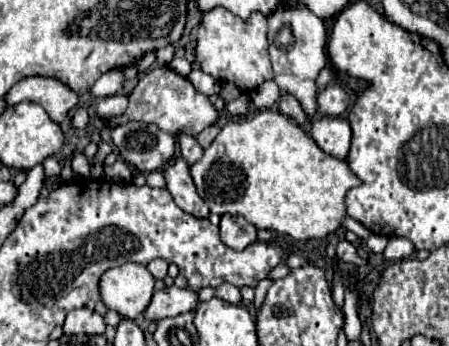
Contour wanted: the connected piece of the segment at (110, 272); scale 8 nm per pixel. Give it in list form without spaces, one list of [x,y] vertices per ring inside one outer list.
[[[128,261],[106,269],[98,281],[98,287],[106,309],[116,309],[122,319],[136,319],[144,313],[152,299],[154,277],[146,265]]]

